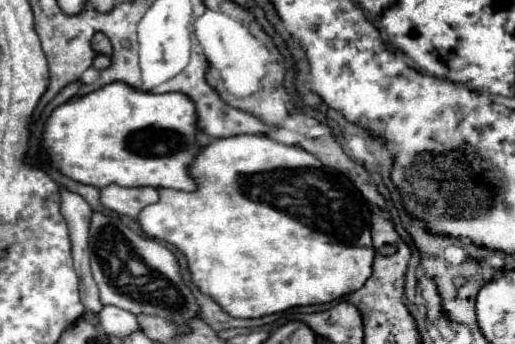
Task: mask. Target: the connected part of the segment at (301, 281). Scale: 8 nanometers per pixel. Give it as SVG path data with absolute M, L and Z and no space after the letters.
M235 135L235 137L215 139L209 145L205 145L201 149L201 153L189 165L189 173L197 183L195 191L187 193L187 191L175 191L175 189L159 187L157 189L159 201L143 207L141 213L137 215L137 223L141 225L141 229L147 237L167 241L173 247L177 247L187 257L187 269L189 269L193 285L201 293L209 295L231 317L263 317L263 315L287 311L291 307L329 303L329 301L341 299L349 293L355 293L371 277L371 265L373 265L375 251L371 245L371 213L369 213L369 207L365 205L365 199L361 197L361 193L353 187L353 183L345 175L325 167L315 155L311 155L299 147L273 141L267 135Z

